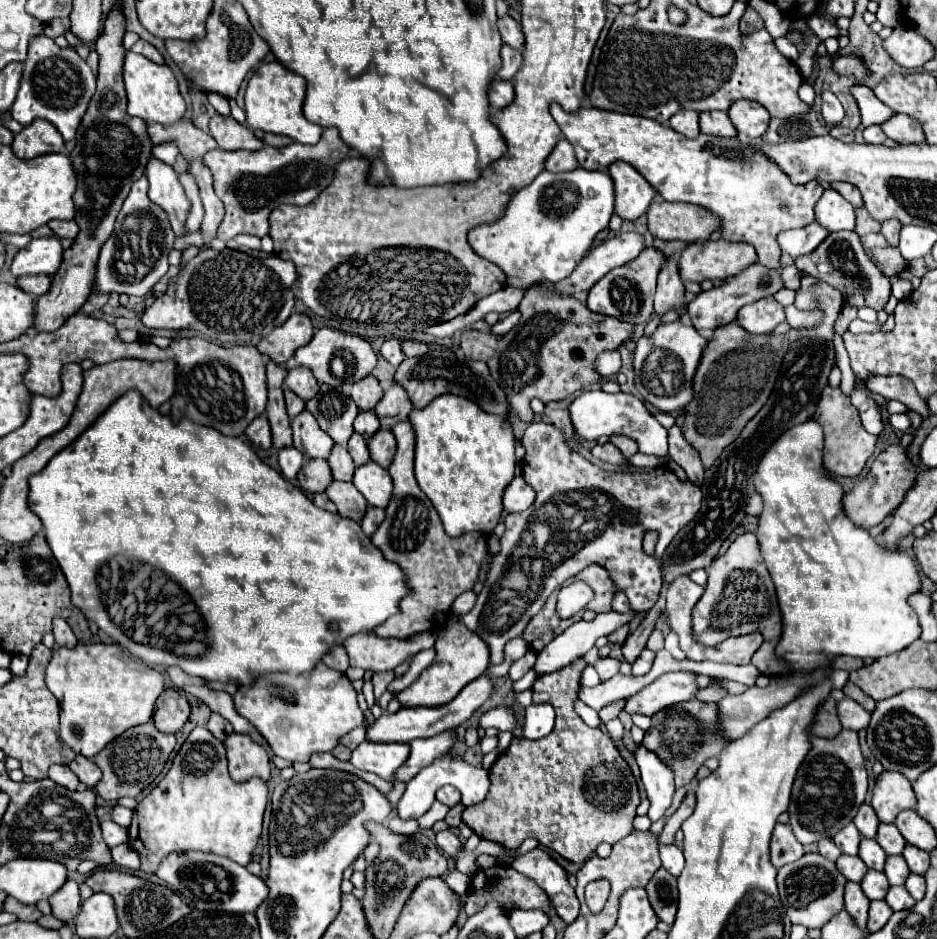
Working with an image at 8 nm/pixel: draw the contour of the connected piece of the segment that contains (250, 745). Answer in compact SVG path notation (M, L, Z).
M232 733L224 741L224 745L228 751L228 769L230 769L232 781L242 783L252 777L258 777L264 783L268 783L270 761L266 751L258 743L254 743L248 735Z

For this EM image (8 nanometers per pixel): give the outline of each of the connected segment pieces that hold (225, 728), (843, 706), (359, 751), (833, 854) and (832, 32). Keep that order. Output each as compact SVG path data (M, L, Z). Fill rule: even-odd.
M212 713L212 715L210 715L210 721L206 723L206 729L212 731L214 737L220 739L220 741L224 741L224 739L232 733L232 725L230 725L230 721L226 721L224 717L220 717L218 713Z
M846 697L840 703L836 703L836 711L838 711L838 719L840 719L842 727L854 729L854 731L860 731L860 729L868 727L870 713L864 711L856 701Z
M362 741L350 757L350 763L360 771L372 771L378 777L392 781L396 769L408 759L406 743L370 743Z
M820 839L818 841L818 851L826 857L826 859L830 859L830 861L836 861L838 857L840 857L840 849L834 845L834 841L832 839Z
M818 15L808 17L808 19L806 19L806 25L812 29L812 33L814 33L820 41L824 41L824 39L828 39L828 37L838 37L838 29L836 29L834 25L830 25L828 21L824 21L822 17L818 17Z

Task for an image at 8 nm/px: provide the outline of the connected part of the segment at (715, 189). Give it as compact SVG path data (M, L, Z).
M554 103L550 105L550 113L564 137L572 143L580 167L608 171L608 165L614 161L632 163L666 201L694 203L712 211L720 219L722 239L750 243L758 253L758 261L768 269L780 265L776 235L814 221L814 205L824 191L822 185L816 179L804 185L792 183L774 161L750 143L742 143L738 135L710 137L700 133L696 139L686 139L658 121L596 107L566 113Z

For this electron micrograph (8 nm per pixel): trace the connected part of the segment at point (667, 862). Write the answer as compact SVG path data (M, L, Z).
M670 843L670 845L658 845L658 849L660 849L660 859L662 859L662 867L666 867L672 875L680 875L682 873L682 869L684 869L684 855L682 855L682 851L674 845L674 843Z

